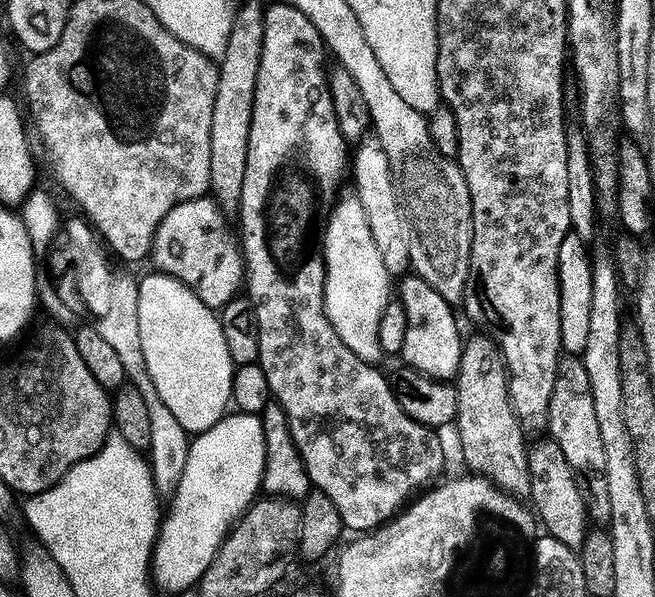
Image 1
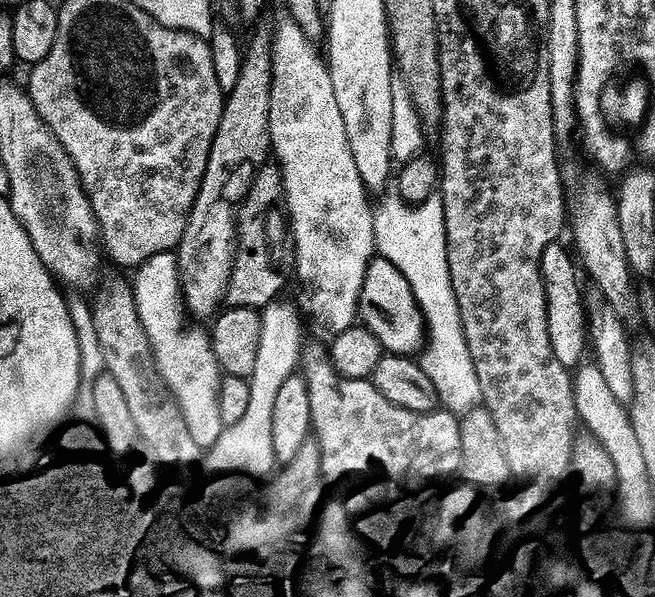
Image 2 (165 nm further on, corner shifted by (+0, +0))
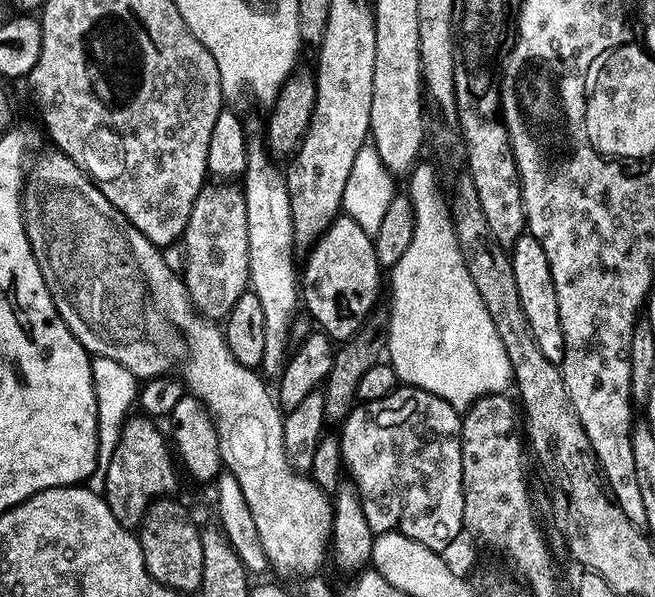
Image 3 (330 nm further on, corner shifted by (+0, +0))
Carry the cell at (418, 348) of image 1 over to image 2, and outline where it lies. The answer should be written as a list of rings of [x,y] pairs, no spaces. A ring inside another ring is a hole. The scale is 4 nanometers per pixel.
[[[379,254],[373,255],[369,261],[364,281],[360,283],[358,320],[374,338],[378,338],[381,349],[388,354],[406,356],[419,353],[426,339],[426,325],[420,305],[410,290],[410,282],[406,282],[406,274],[402,274],[394,262]]]

